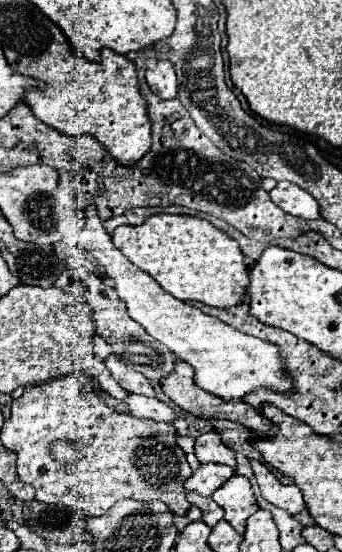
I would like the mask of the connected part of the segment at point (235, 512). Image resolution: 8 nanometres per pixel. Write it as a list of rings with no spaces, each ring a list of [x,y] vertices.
[[[232,476],[212,494],[212,500],[224,508],[224,520],[230,522],[240,534],[246,530],[246,520],[258,510],[252,486],[244,476]]]

